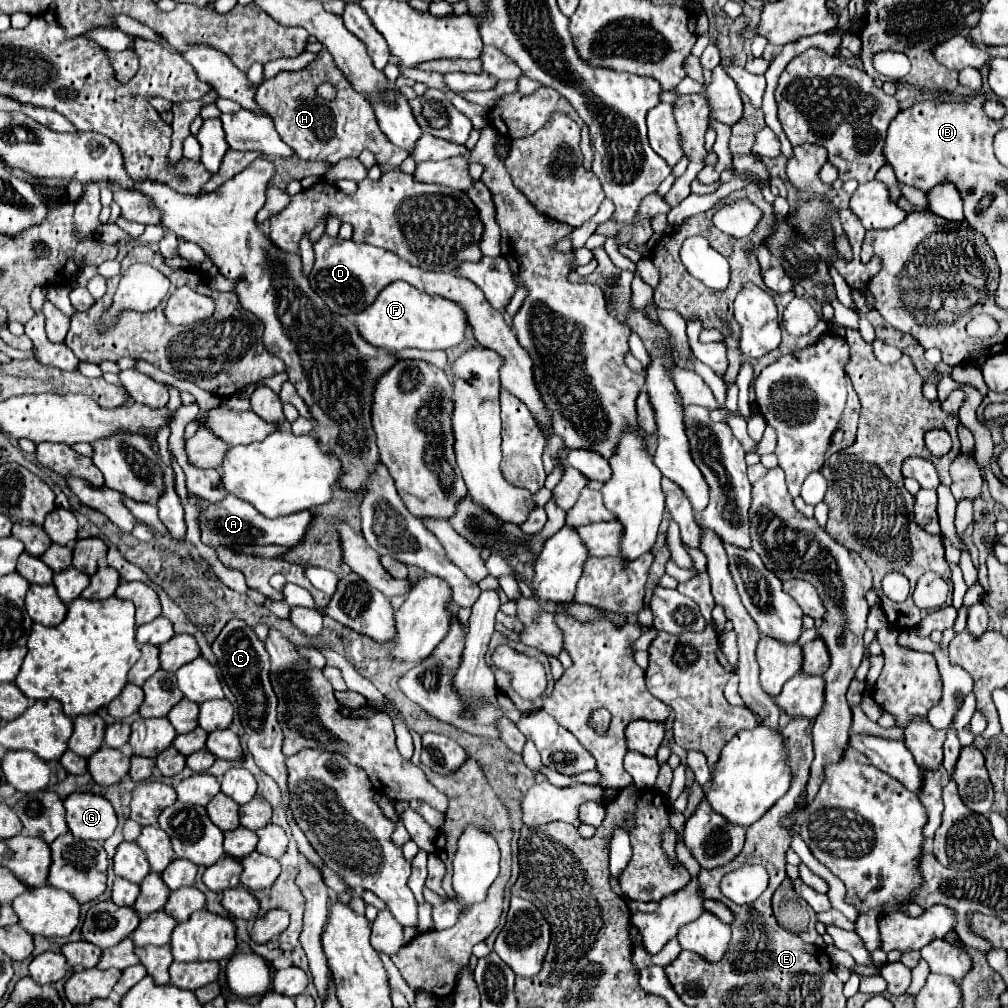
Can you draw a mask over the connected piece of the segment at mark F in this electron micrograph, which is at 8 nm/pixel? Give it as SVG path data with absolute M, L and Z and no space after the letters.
M394 281L388 285L372 305L356 315L356 327L362 339L370 345L386 349L386 351L402 351L402 349L448 349L458 345L464 339L464 331L468 327L464 319L464 311L442 297L432 297L428 293L418 291L406 281Z

